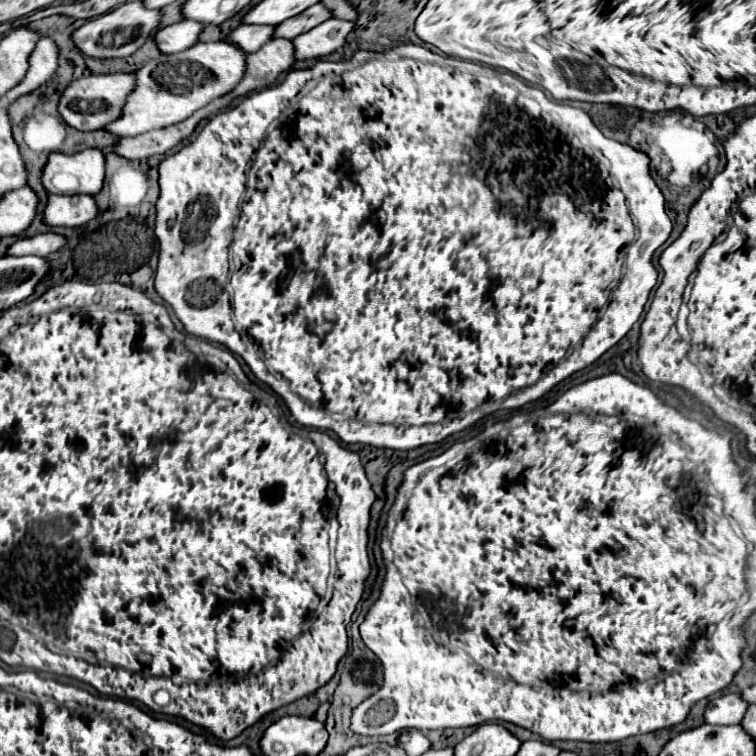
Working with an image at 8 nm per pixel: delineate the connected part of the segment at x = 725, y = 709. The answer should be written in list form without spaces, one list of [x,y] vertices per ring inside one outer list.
[[[726,694],[710,700],[704,712],[706,724],[740,724],[748,704],[738,694]]]

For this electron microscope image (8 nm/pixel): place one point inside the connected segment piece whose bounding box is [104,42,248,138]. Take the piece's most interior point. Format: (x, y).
(168, 89)

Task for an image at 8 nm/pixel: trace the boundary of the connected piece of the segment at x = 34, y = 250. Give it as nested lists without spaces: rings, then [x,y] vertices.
[[[46,232],[46,234],[32,236],[32,238],[16,240],[14,244],[8,246],[6,256],[26,256],[26,254],[32,254],[32,256],[42,256],[44,258],[44,256],[60,250],[64,244],[66,244],[66,240],[60,234]]]

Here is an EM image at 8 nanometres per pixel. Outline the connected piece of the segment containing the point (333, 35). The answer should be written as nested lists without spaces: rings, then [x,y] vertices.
[[[334,18],[314,26],[312,30],[308,30],[292,40],[294,58],[312,60],[312,58],[322,58],[322,56],[336,52],[338,48],[342,48],[342,44],[346,42],[346,36],[352,28],[354,28],[354,22],[346,22],[346,20],[342,22],[342,20],[334,20]]]

